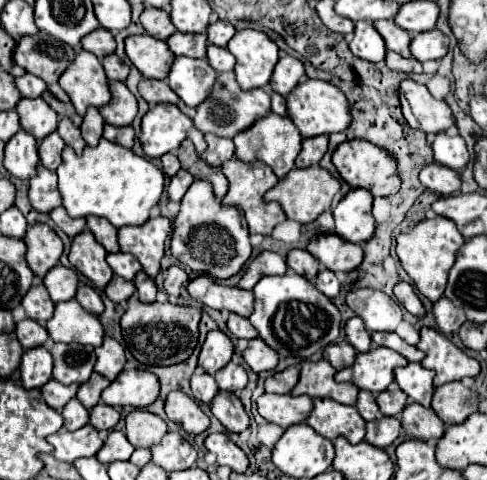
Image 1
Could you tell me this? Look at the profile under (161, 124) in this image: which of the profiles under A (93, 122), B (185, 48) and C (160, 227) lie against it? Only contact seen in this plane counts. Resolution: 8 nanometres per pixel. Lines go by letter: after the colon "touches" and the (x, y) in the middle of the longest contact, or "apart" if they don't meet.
A: apart
B: apart
C: apart

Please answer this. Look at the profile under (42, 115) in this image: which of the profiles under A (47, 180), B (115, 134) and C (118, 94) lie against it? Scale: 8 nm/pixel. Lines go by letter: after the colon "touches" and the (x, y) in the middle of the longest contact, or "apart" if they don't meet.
A: apart
B: apart
C: apart

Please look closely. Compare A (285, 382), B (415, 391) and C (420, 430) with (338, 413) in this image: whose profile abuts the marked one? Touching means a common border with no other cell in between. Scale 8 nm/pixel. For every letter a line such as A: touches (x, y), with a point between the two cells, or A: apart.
A: apart
B: apart
C: apart

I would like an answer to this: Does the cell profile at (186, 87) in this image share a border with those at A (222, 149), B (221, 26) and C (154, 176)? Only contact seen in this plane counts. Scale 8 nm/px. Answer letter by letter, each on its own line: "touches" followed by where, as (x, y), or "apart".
A: apart
B: apart
C: apart

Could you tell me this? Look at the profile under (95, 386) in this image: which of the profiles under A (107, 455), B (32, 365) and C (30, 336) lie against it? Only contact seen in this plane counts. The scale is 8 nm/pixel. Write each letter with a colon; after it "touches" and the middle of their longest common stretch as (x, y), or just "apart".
A: apart
B: apart
C: apart

